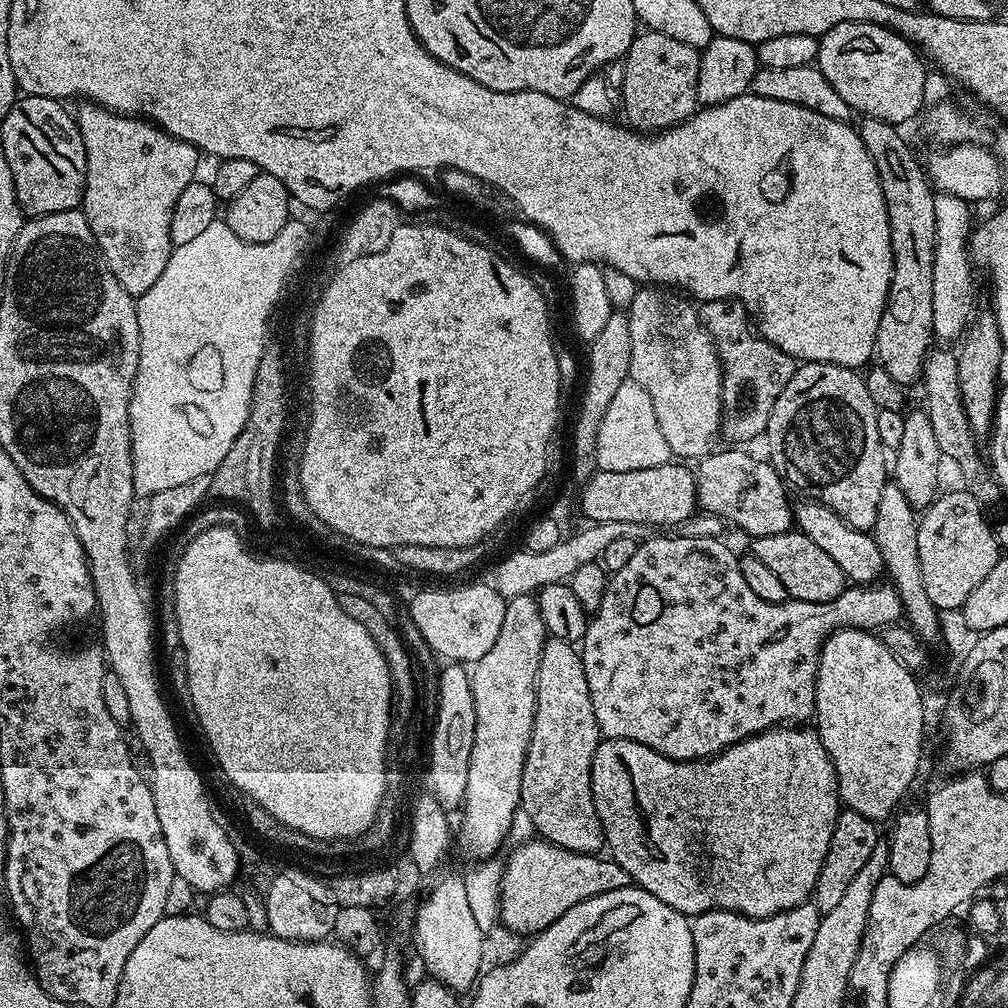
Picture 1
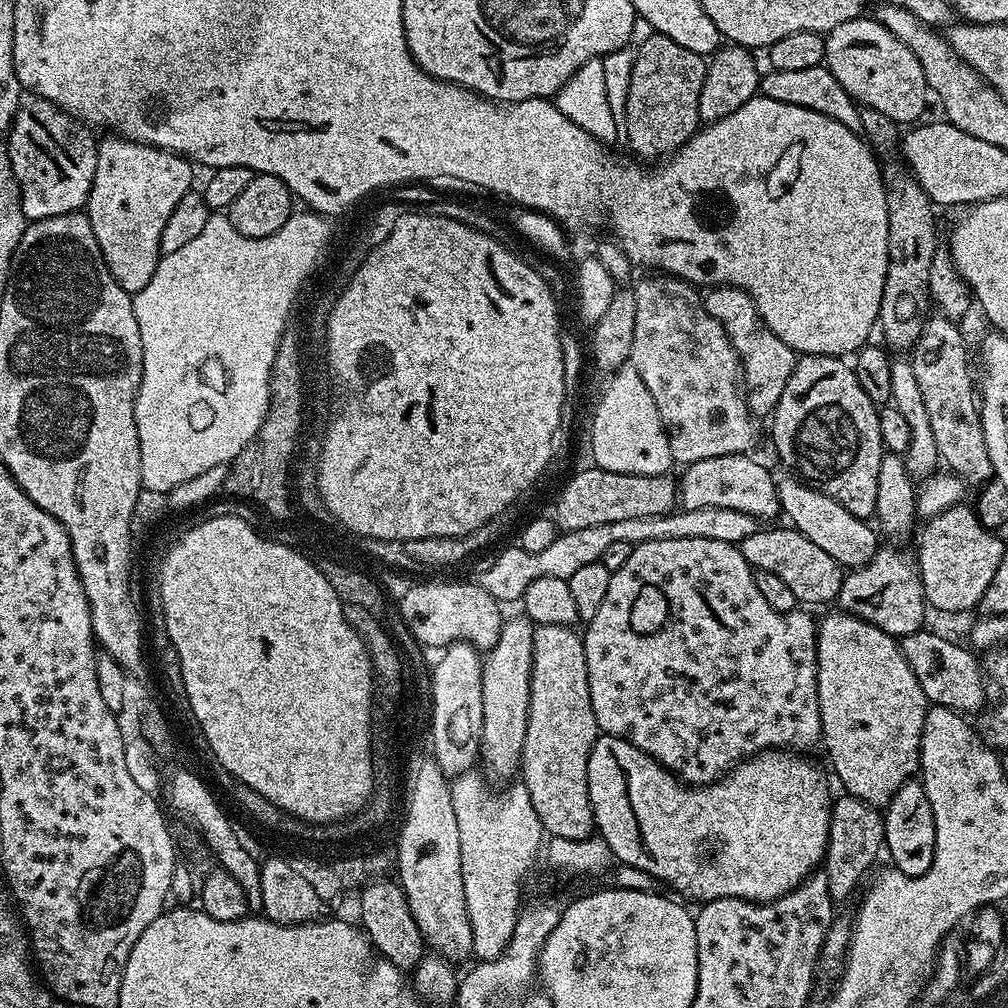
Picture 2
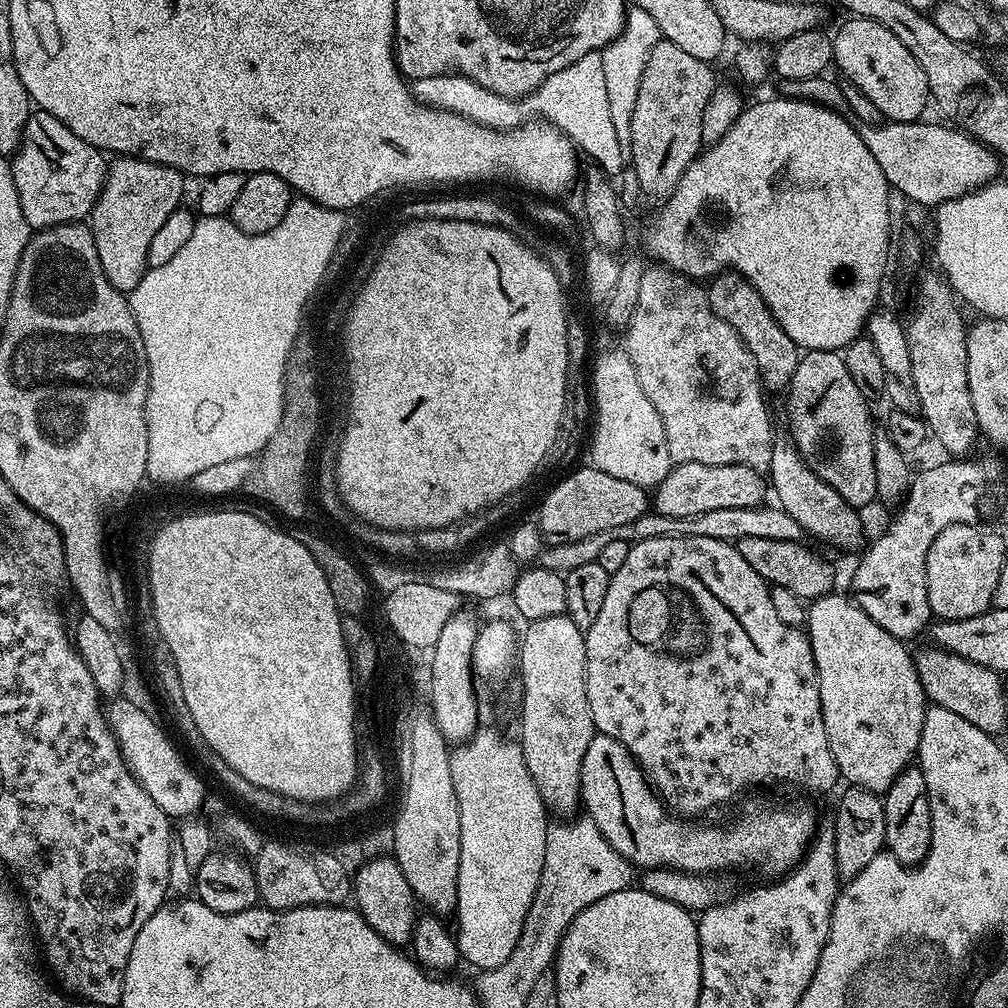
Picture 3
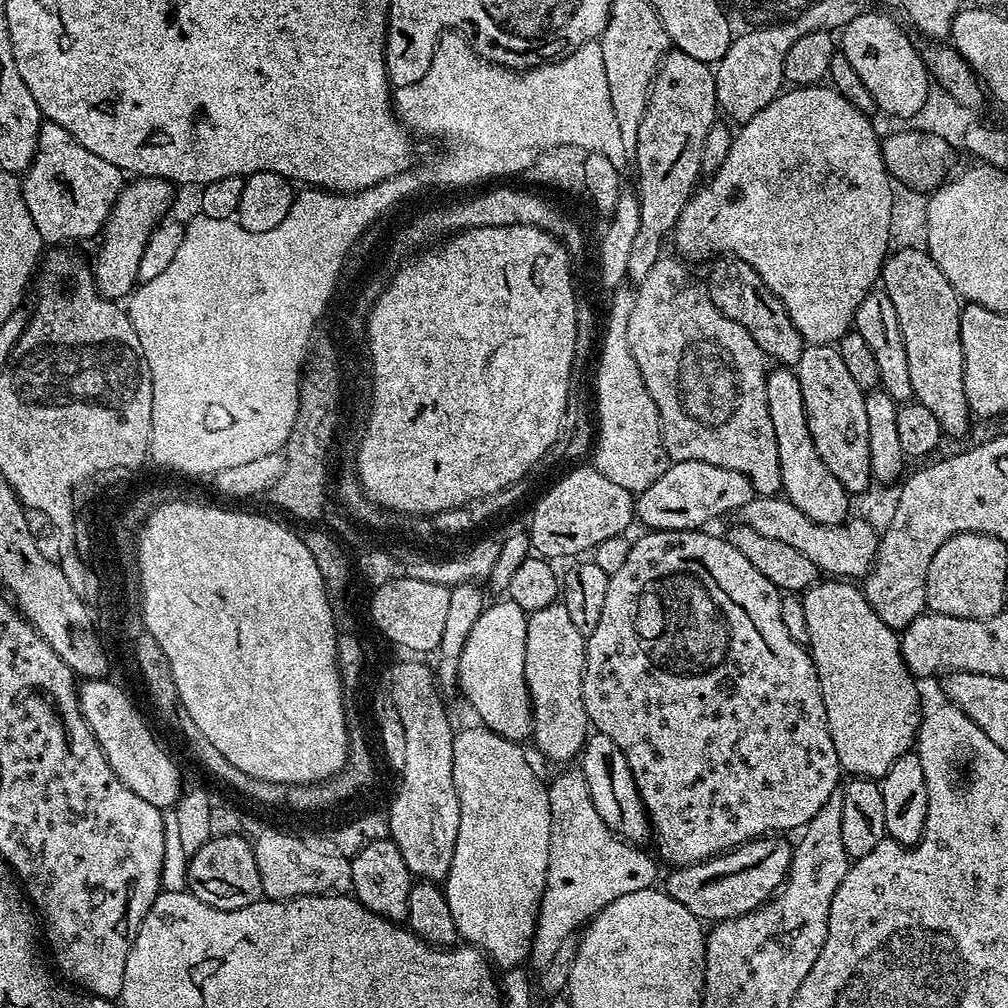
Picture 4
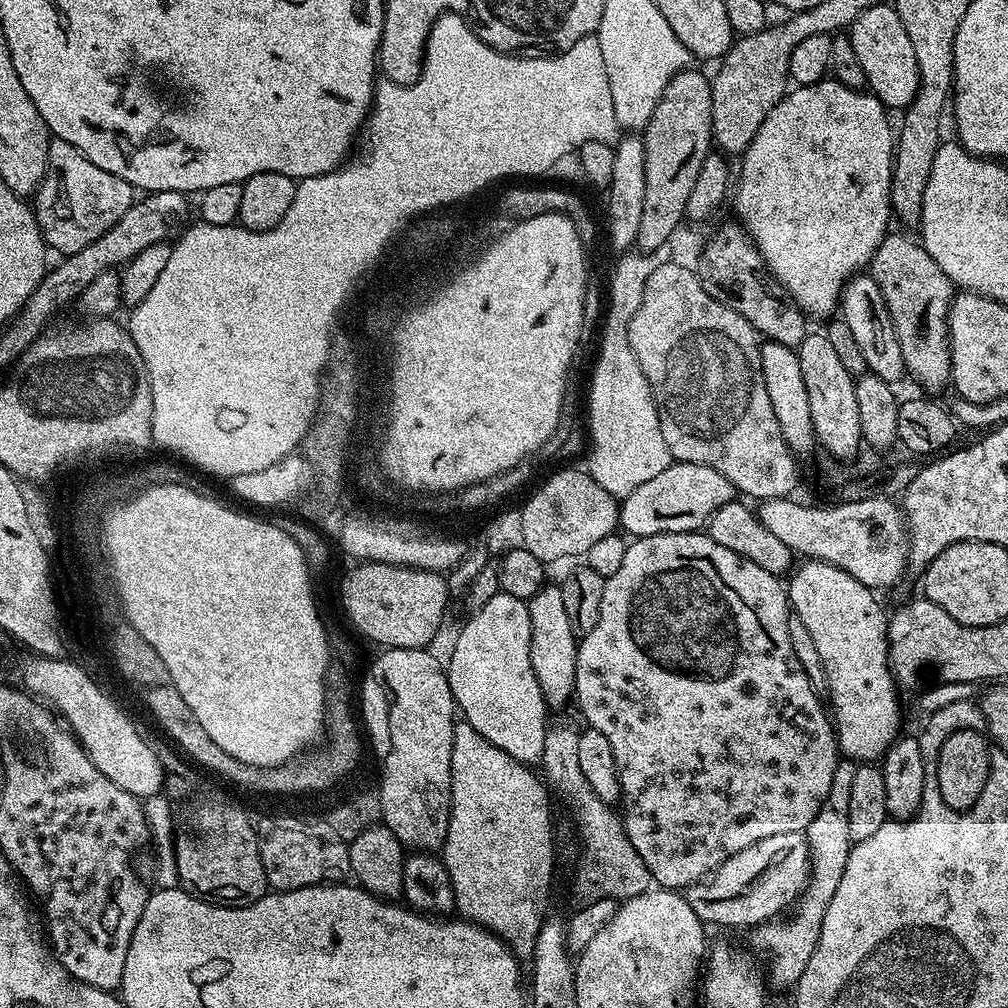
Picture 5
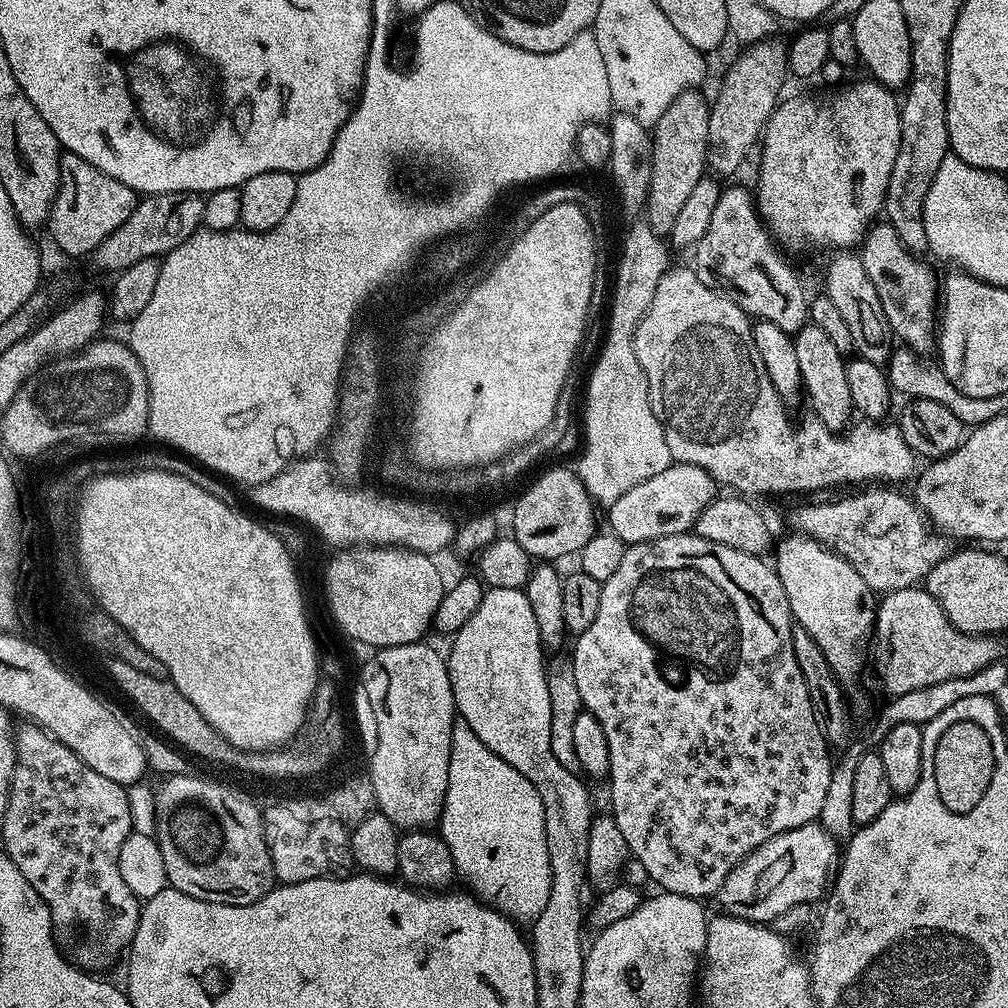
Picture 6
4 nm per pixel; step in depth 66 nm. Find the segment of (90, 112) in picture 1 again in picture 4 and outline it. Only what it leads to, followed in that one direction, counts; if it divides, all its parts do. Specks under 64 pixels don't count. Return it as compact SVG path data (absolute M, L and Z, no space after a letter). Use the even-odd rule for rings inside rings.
M141 176L125 183L120 197L108 215L99 237L100 249L94 260L96 289L108 300L117 302L131 297L138 284L138 262L142 262L142 250L146 250L146 242L150 234L160 225L161 220L169 215L168 207L172 204L174 185L170 180Z

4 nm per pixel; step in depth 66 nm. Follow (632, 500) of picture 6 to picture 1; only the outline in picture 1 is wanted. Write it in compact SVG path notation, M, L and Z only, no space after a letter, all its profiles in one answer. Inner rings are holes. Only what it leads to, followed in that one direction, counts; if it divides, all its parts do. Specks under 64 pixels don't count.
M728 446L725 452L713 451L695 465L696 501L699 507L725 521L733 520L752 538L789 531L794 524L794 504L788 501L789 489L782 477L767 459L759 460L736 448L739 447Z

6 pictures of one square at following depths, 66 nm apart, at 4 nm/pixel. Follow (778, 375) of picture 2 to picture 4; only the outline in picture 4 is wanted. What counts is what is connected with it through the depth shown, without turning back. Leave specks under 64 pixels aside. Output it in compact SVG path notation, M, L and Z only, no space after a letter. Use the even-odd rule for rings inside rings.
M737 256L713 259L710 267L712 269L708 272L706 287L714 306L718 306L718 310L722 310L726 318L738 322L738 326L742 326L742 330L746 330L746 334L750 334L750 338L758 342L758 346L769 361L776 360L772 362L795 366L802 358L806 341L802 334L798 334L798 326L790 322L786 306L782 306L779 298L762 282L760 275Z

